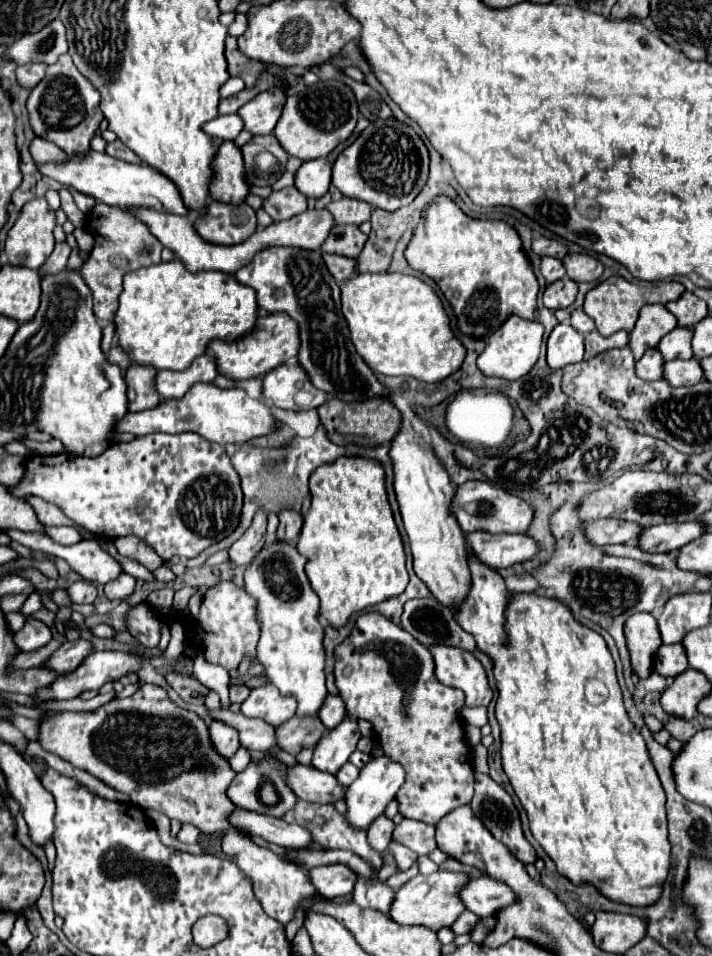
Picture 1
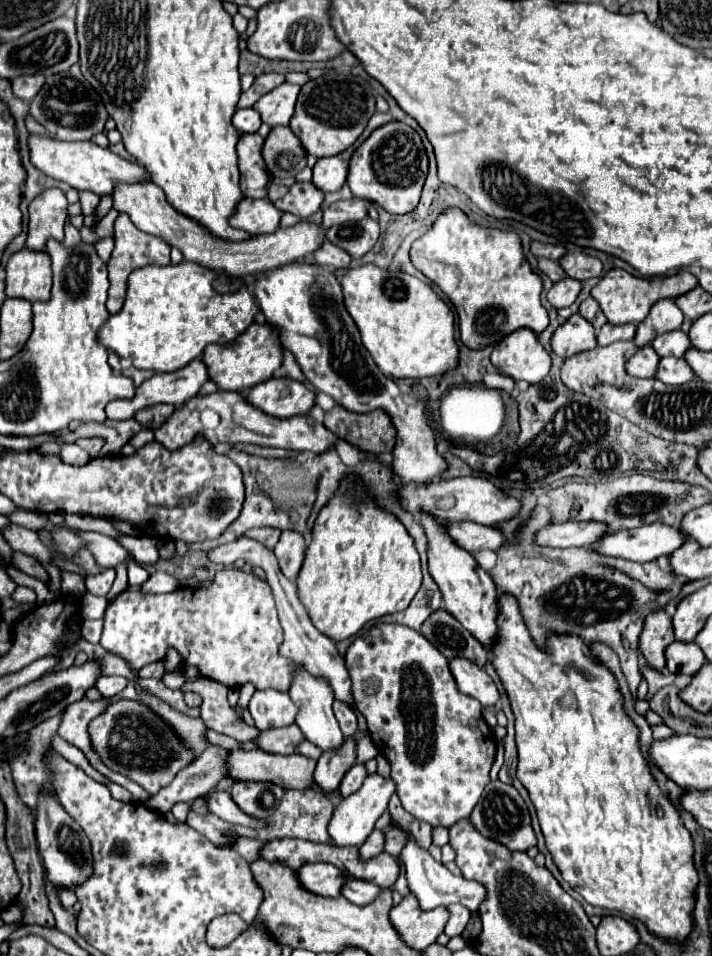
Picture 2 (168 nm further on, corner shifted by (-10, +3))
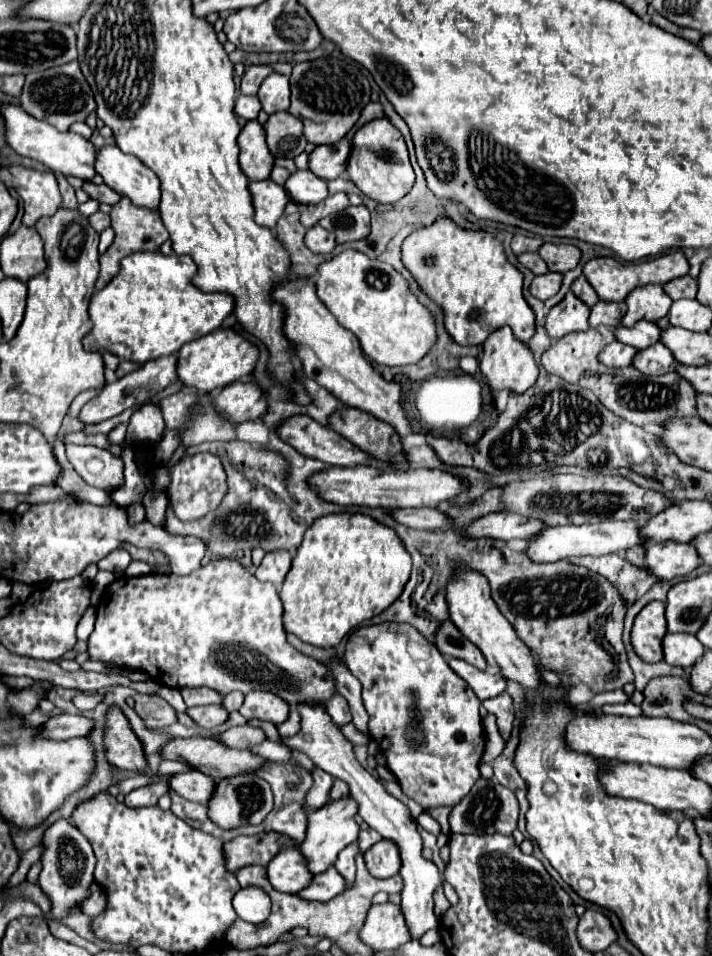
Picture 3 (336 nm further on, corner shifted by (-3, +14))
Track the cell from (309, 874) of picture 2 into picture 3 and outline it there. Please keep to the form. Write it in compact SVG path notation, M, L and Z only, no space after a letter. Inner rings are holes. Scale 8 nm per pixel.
M283 849L275 855L275 859L267 865L267 875L271 885L283 893L299 893L313 881L307 859L299 849Z

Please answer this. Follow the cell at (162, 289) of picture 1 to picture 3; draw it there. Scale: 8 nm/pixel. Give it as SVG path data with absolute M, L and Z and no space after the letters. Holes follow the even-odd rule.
M137 251L121 259L121 269L115 279L101 291L97 291L89 303L89 317L93 329L83 339L87 351L111 351L119 359L129 359L135 363L147 363L179 351L185 343L199 339L223 325L223 321L233 313L235 301L227 293L205 293L191 285L197 273L197 265L189 255L163 255L159 251Z

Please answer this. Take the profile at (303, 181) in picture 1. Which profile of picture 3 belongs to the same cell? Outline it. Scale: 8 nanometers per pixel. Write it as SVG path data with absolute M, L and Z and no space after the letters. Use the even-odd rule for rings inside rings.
M351 129L351 133L347 133L347 137L343 137L343 141L335 143L335 145L315 147L309 155L309 169L325 181L337 179L339 175L343 175L345 167L347 167L347 157L349 157L353 133L355 133L355 129Z

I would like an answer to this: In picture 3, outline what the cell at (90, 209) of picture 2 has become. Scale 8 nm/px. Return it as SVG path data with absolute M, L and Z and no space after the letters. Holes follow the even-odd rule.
M91 181L83 183L83 191L85 191L91 199L95 199L95 201L99 201L99 203L109 203L109 205L113 205L113 203L117 203L117 201L121 199L119 193L115 193L115 191L109 189L107 185L95 185L95 183L91 183Z

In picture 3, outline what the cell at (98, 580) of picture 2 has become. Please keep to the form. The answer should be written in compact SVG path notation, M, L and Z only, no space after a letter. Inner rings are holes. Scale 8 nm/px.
M115 549L107 557L103 557L97 563L97 567L99 567L99 571L113 571L115 573L115 571L125 571L129 563L131 563L129 553L125 549Z

